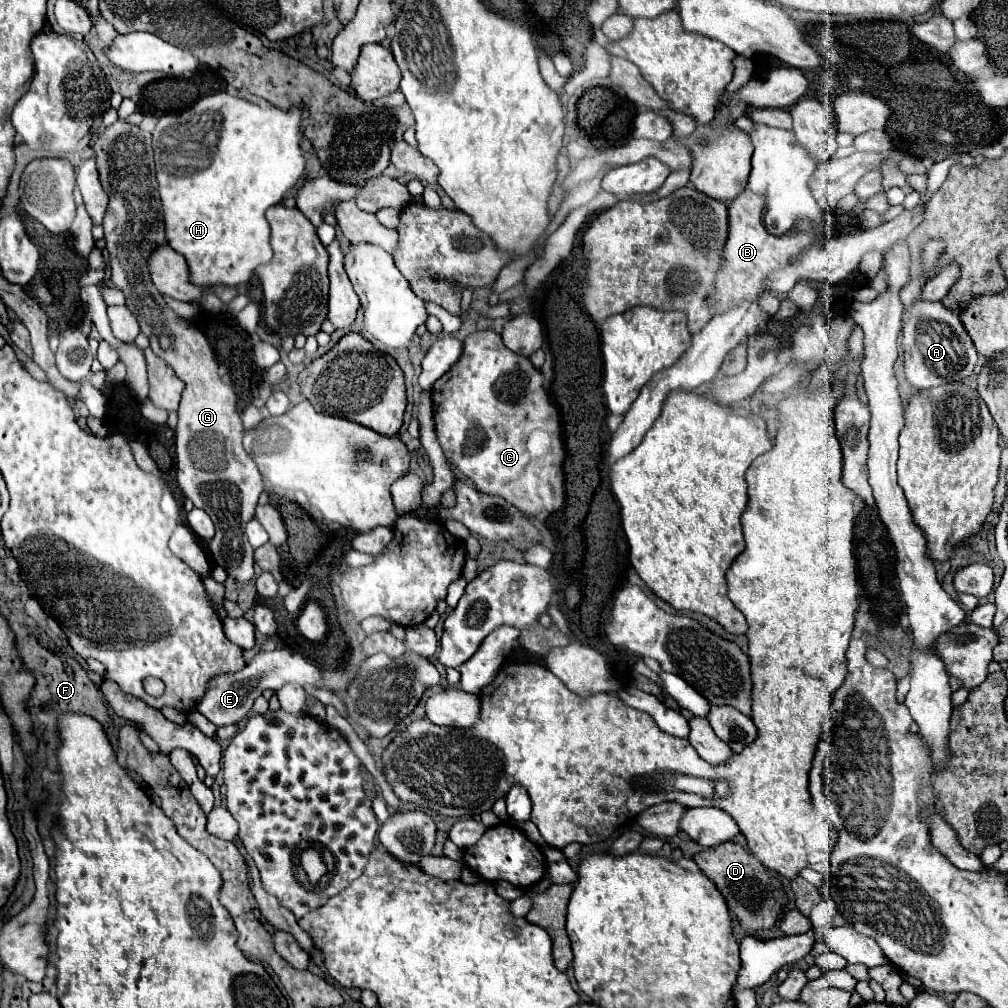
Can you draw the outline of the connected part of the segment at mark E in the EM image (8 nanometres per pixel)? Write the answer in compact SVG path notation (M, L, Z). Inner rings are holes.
M261 651L241 671L221 673L221 675L213 677L209 681L205 697L197 705L197 711L203 713L217 727L233 725L249 715L253 701L259 697L259 693L263 693L263 689L277 691L285 683L299 683L299 685L313 683L313 685L325 687L323 679L321 679L321 671L313 663L303 659L299 653L295 653L295 651Z

